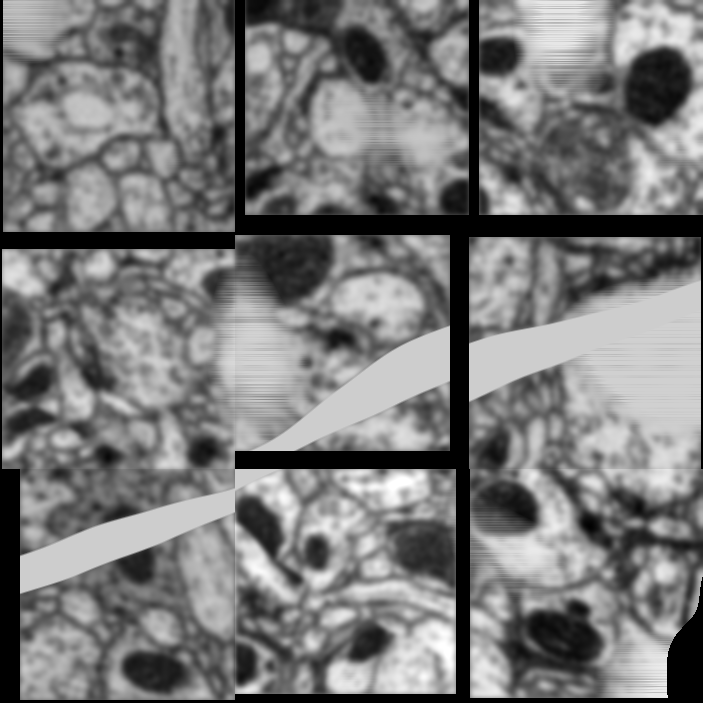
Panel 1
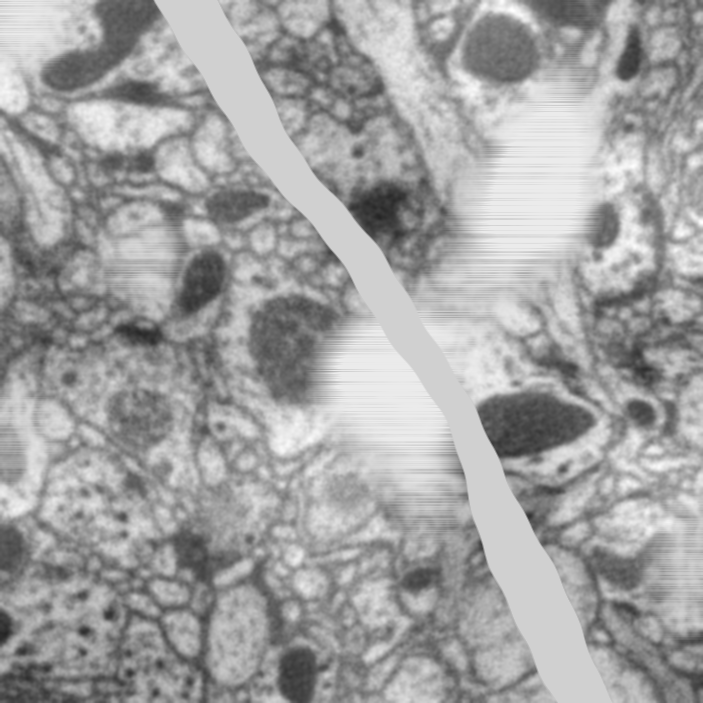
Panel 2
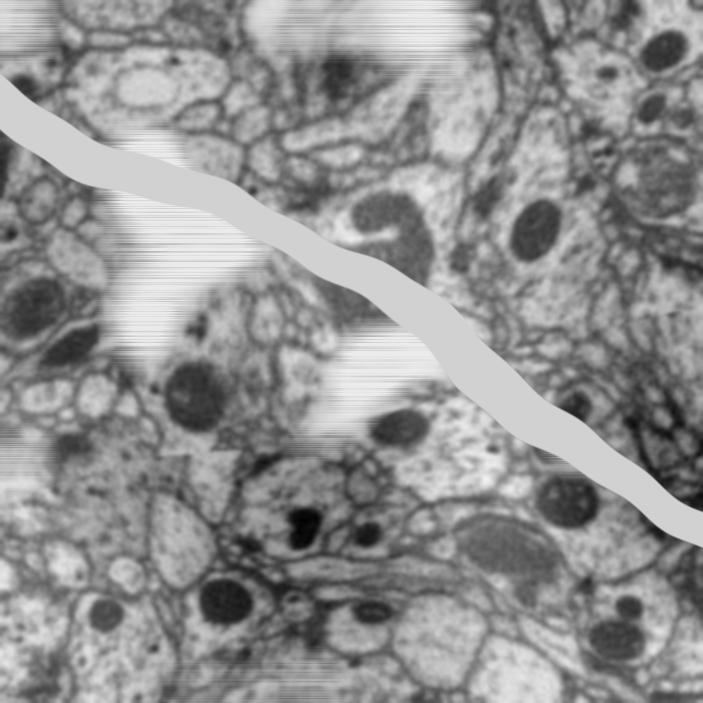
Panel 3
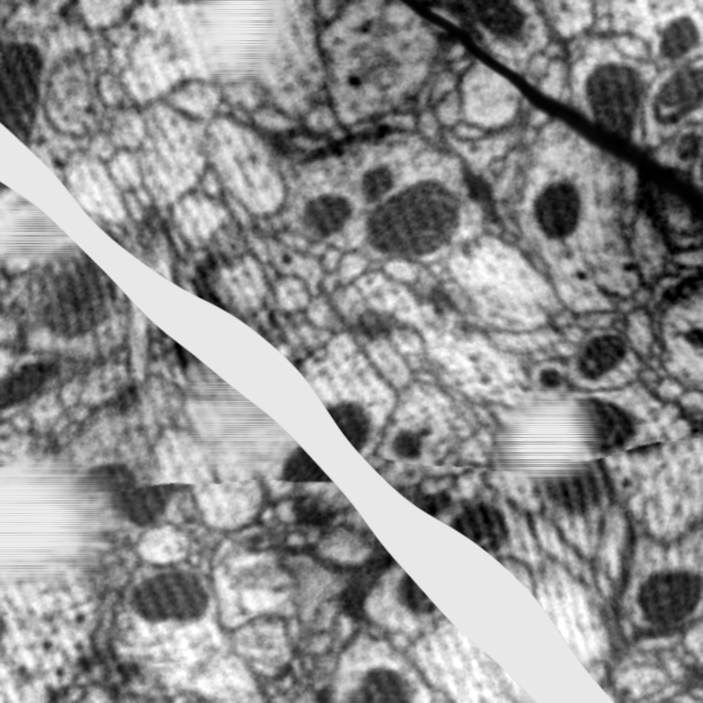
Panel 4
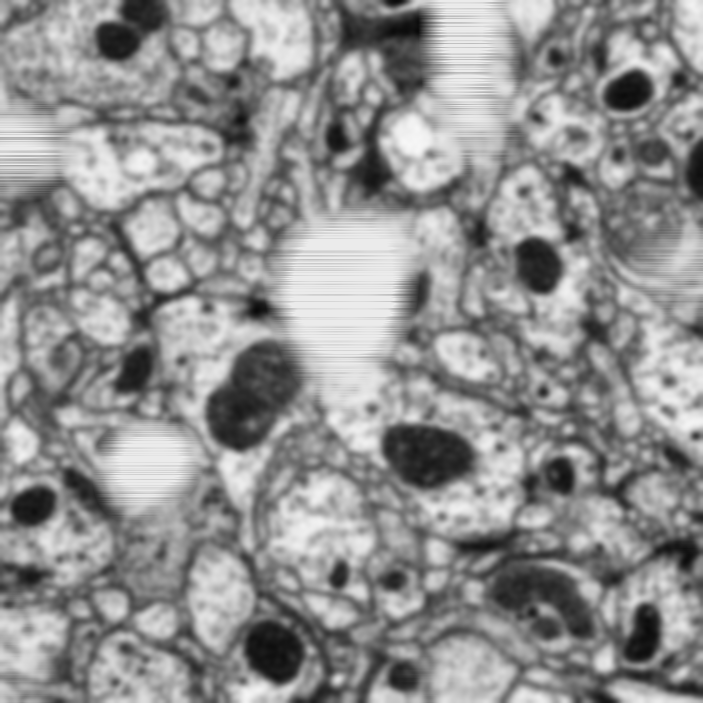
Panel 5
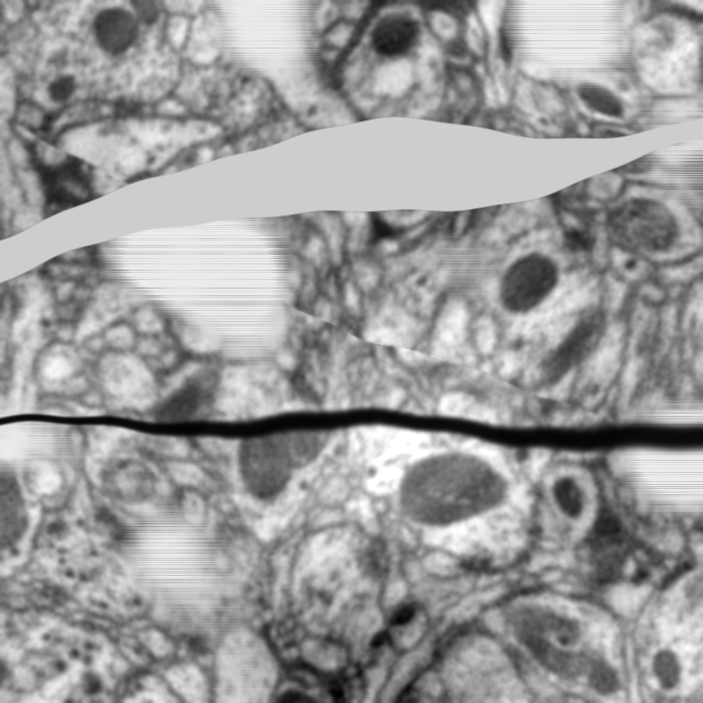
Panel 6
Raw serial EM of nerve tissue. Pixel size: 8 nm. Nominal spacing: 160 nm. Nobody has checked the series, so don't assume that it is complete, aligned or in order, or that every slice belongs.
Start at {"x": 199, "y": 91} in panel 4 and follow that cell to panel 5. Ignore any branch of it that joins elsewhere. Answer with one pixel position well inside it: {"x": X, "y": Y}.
{"x": 211, "y": 184}

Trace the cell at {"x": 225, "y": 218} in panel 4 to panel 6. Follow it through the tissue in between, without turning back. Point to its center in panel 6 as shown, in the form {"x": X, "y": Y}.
{"x": 195, "y": 332}

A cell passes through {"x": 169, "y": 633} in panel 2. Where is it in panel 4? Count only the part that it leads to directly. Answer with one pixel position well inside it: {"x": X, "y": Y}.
{"x": 163, "y": 546}

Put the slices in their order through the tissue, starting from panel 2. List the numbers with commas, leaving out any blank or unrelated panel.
2, 6, 5, 3, 1, 4

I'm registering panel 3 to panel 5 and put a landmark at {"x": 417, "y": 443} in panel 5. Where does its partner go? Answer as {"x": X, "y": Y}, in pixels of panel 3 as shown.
{"x": 401, "y": 427}

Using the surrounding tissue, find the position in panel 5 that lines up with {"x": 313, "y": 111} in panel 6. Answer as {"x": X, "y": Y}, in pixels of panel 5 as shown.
{"x": 340, "y": 153}

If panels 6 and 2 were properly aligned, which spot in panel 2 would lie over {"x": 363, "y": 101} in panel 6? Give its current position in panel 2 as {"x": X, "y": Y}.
{"x": 467, "y": 107}

